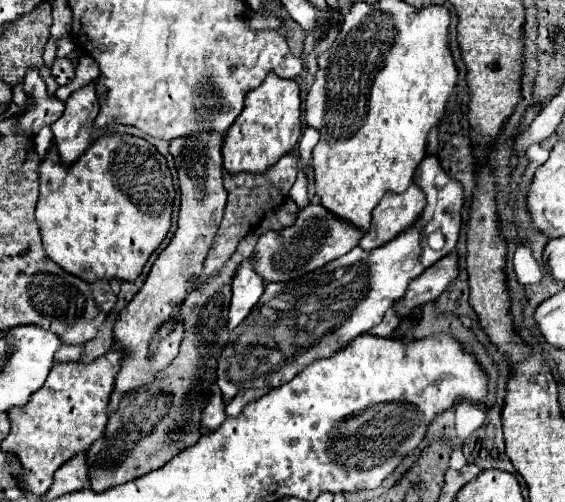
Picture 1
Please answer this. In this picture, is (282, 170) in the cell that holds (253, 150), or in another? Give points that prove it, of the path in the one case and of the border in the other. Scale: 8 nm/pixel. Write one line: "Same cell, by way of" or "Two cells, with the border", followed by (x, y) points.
Two cells, with the border (223, 169), (231, 173), (251, 172), (252, 174), (259, 174), (276, 164), (282, 156), (291, 153)

